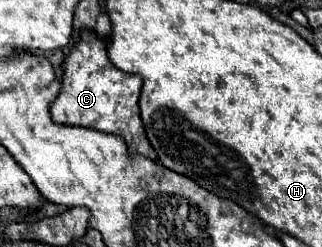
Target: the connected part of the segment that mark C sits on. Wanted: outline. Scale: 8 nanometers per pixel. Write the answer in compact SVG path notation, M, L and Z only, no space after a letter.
M82 30L80 38L82 40L70 50L64 62L62 92L52 104L52 120L64 126L82 126L98 132L118 134L128 144L130 154L142 154L150 160L156 160L156 152L144 134L144 126L138 110L142 78L118 70L108 60L104 38L96 38L94 32L90 30Z

